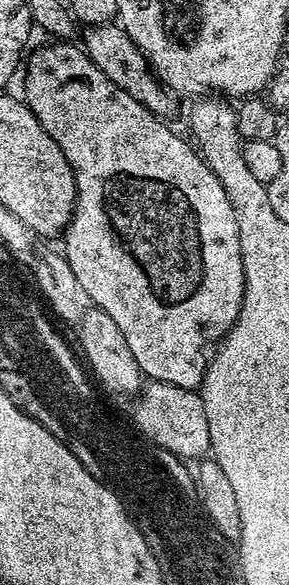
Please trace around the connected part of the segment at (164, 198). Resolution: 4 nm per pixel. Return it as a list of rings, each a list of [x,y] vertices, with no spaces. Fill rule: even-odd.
[[[49,42],[26,60],[24,72],[24,93],[22,99],[29,110],[38,118],[38,122],[58,142],[58,146],[66,154],[76,179],[76,208],[72,211],[72,221],[63,233],[64,248],[62,255],[67,260],[70,270],[78,280],[85,297],[95,307],[106,310],[110,318],[114,318],[118,330],[126,337],[126,346],[130,346],[130,354],[134,354],[134,362],[138,362],[141,373],[148,380],[161,380],[174,386],[199,389],[204,383],[204,375],[208,369],[210,353],[219,345],[224,336],[232,329],[244,301],[244,267],[242,266],[242,250],[240,249],[240,227],[236,221],[236,211],[214,170],[200,155],[199,151],[187,139],[183,140],[172,128],[167,128],[165,121],[156,116],[142,102],[134,102],[126,90],[122,90],[98,66],[94,66],[84,53],[83,47],[76,42]]]

